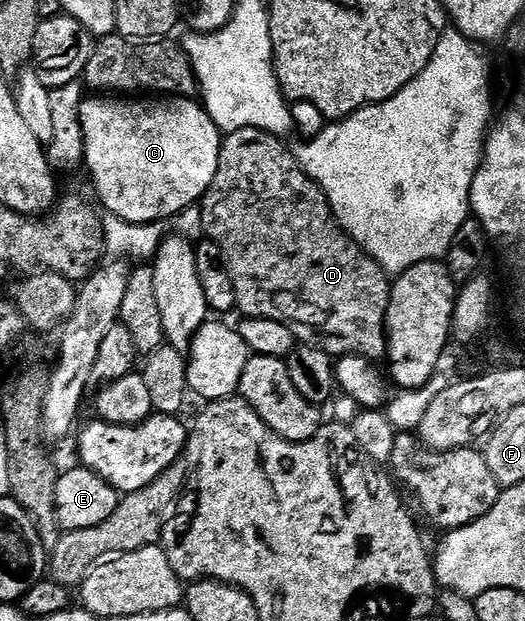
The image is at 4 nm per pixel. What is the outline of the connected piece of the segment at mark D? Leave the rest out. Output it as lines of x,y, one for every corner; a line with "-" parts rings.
242,127
239,131
231,131
222,140
220,159
216,165
216,177
212,177
212,185
206,190
206,194
200,200
202,207
202,227
206,230
205,238
222,250
226,258
226,264
232,277
232,285
236,293
236,307
243,316
252,319
267,319
268,321
280,321
294,334
299,344
307,347
315,347
326,351
331,357
343,355
360,355
371,361
378,361
384,355
384,340
386,338
386,310
390,304
391,280
385,271
371,255
367,255
357,243
353,242
349,235
338,226
334,212
330,210
330,203
326,195
313,183
306,172
298,165
297,158
290,155
278,143
271,132
261,131
255,127

